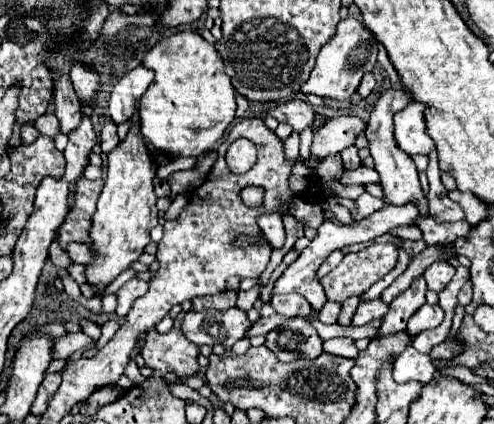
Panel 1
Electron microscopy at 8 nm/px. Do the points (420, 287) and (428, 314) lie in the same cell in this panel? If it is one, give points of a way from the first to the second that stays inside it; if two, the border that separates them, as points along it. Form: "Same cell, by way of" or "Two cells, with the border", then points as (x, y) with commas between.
Two cells, with the border (406, 331), (409, 319), (423, 305), (425, 305), (426, 302)

